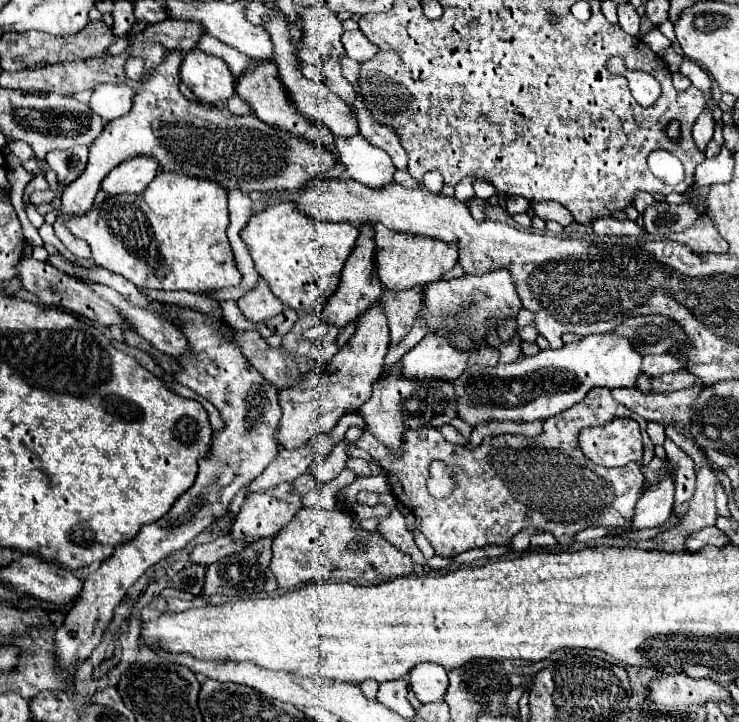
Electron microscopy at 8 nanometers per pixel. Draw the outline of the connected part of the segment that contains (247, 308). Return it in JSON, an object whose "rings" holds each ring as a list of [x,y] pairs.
{"rings":[[[260,278],[258,286],[248,292],[244,298],[238,300],[238,308],[242,310],[244,318],[250,320],[256,326],[256,332],[264,338],[268,338],[272,332],[266,326],[266,320],[280,314],[280,310],[284,308],[284,304],[270,292],[268,284]]]}

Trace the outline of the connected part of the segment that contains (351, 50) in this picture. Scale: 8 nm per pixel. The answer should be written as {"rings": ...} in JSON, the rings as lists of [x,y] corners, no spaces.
{"rings":[[[352,30],[352,32],[344,32],[342,34],[342,46],[346,50],[346,56],[356,60],[356,62],[366,62],[368,58],[372,58],[376,54],[376,46],[372,42],[366,40],[366,36],[360,30]]]}

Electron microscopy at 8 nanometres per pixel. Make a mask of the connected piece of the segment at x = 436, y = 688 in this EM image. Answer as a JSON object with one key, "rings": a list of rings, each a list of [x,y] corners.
{"rings":[[[424,662],[410,672],[410,686],[422,704],[438,702],[444,698],[448,690],[448,674],[442,666]]]}

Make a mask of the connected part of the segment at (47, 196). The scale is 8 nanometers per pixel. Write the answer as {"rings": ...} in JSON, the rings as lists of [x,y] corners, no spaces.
{"rings":[[[46,190],[46,192],[32,192],[32,194],[30,194],[30,202],[32,202],[34,206],[48,204],[48,202],[52,202],[54,198],[56,198],[56,192],[52,192],[52,190]]]}

